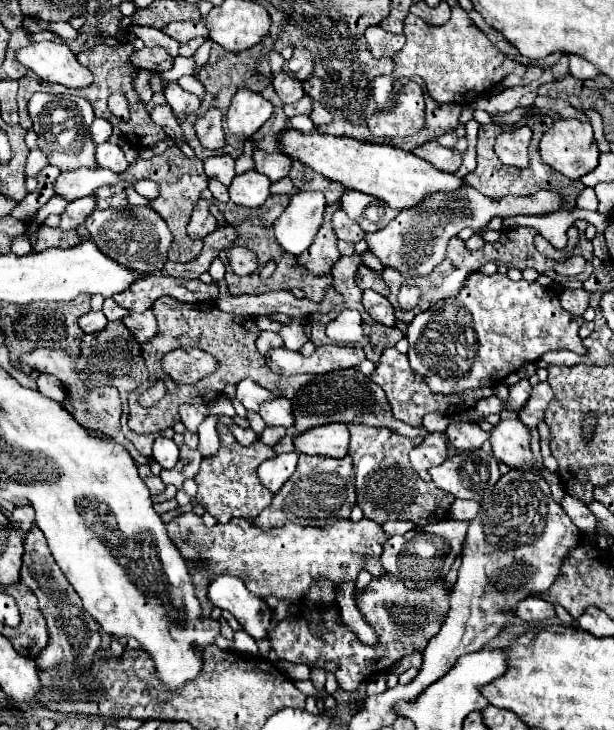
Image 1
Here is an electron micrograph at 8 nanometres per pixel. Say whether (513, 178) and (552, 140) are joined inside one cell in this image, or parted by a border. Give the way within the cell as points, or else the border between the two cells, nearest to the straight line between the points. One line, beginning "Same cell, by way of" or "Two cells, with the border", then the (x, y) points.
Two cells, with the border (555, 121), (554, 125), (547, 132), (544, 132), (540, 140), (540, 156), (557, 173), (563, 174), (566, 178), (570, 178), (570, 180), (580, 179)

